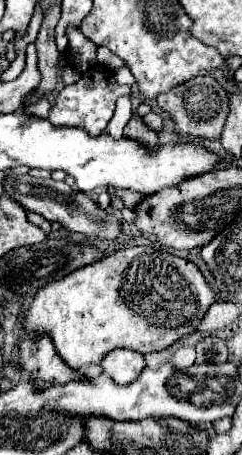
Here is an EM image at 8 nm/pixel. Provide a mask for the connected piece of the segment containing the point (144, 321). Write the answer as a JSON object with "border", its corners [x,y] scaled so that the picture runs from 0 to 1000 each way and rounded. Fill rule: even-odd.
{"border":[[[541,543],[500,547],[360,587],[335,587],[293,604],[211,618],[178,635],[161,635],[136,666],[103,684],[95,723],[136,745],[211,736],[236,780],[318,815],[351,802],[417,798],[450,771],[492,763],[525,763],[607,780],[715,758],[731,745],[814,723],[880,657],[888,644],[872,640],[806,578],[698,556],[665,556],[632,543]]]}

